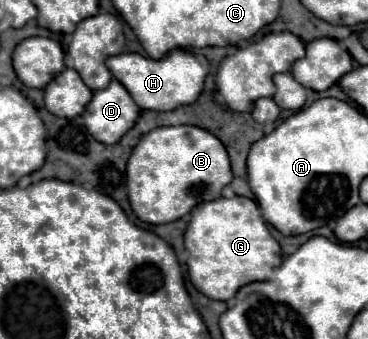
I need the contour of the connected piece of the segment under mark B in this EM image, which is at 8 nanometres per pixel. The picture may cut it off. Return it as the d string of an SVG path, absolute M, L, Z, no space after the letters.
M163 126L147 132L137 142L127 162L129 202L137 218L147 224L167 224L167 222L179 220L181 216L189 214L195 204L219 198L223 186L227 186L231 180L233 180L233 174L231 174L225 146L211 132L197 126Z

